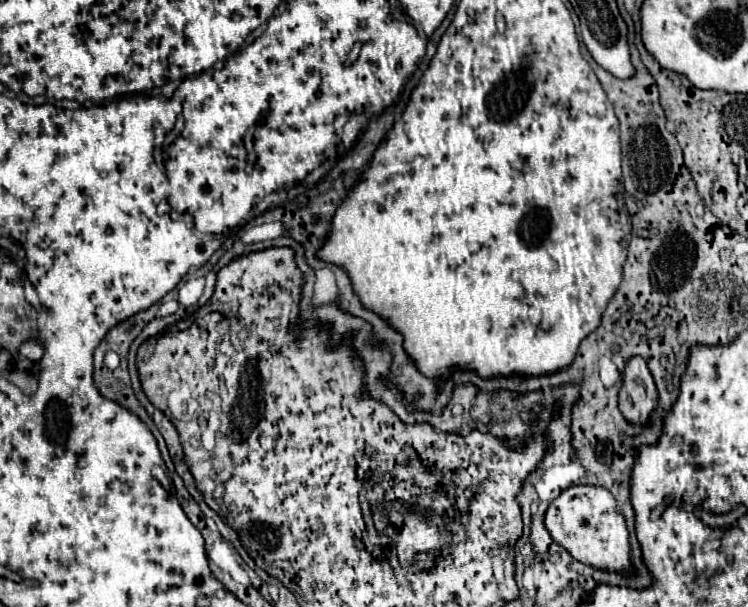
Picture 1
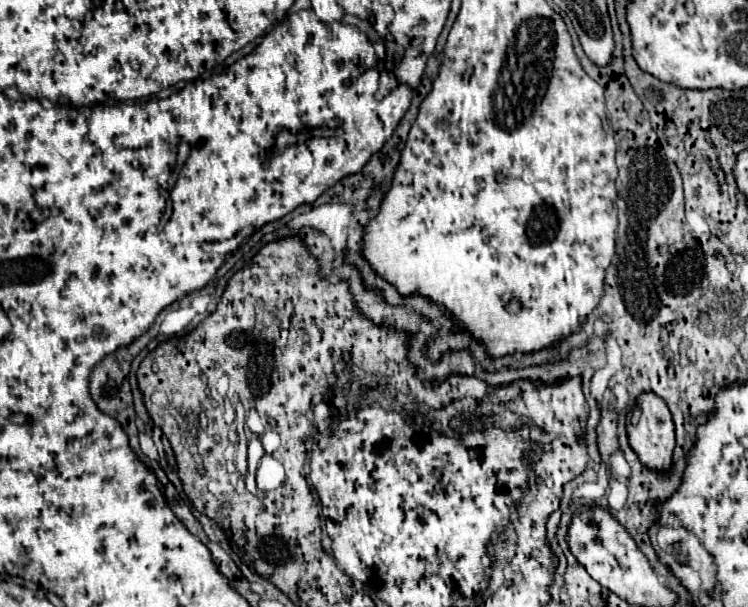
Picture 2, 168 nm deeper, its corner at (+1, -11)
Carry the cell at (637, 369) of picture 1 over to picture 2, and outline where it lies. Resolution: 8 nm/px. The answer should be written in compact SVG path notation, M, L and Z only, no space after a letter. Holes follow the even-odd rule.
M644 393L636 401L636 409L632 413L636 413L636 417L634 419L632 419L632 415L628 417L630 447L636 451L636 455L640 457L644 467L658 471L658 473L668 473L672 469L672 453L676 447L674 421L672 421L672 415L668 411L668 405L660 397Z

